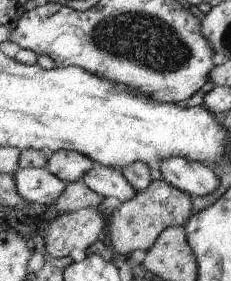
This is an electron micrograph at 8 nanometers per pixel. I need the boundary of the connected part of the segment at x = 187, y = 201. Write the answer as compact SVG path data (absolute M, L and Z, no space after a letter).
M164 178L153 181L144 191L127 202L122 202L121 208L117 209L107 226L107 236L114 245L115 253L122 260L138 249L149 250L155 245L160 235L166 229L184 226L193 213L193 197L188 192L168 183Z

